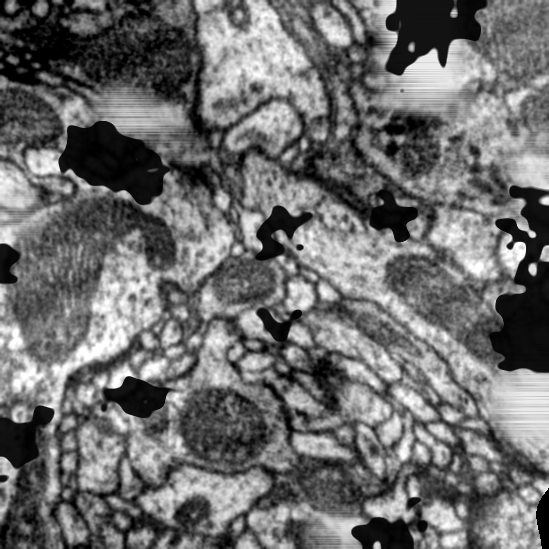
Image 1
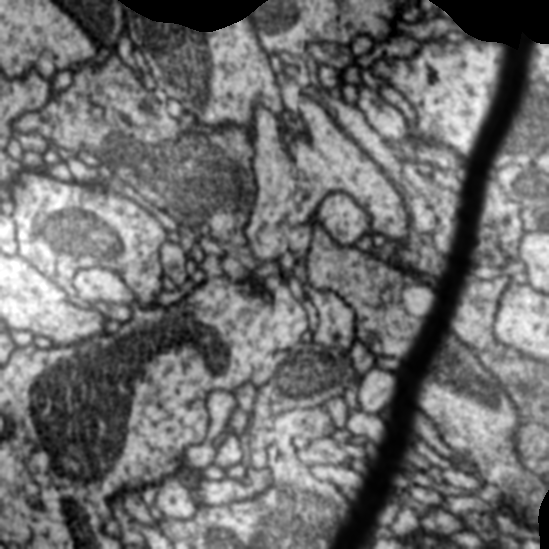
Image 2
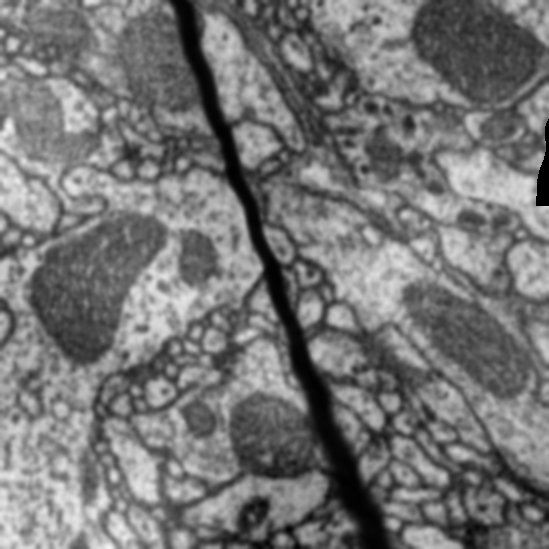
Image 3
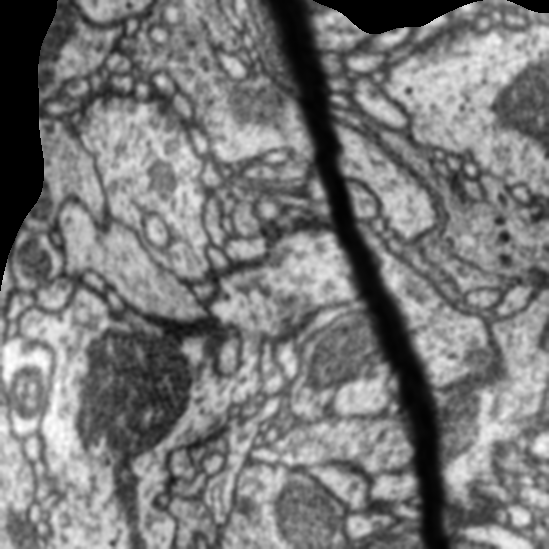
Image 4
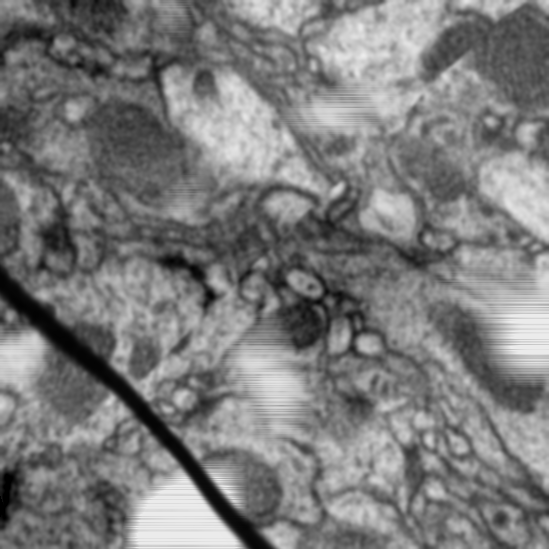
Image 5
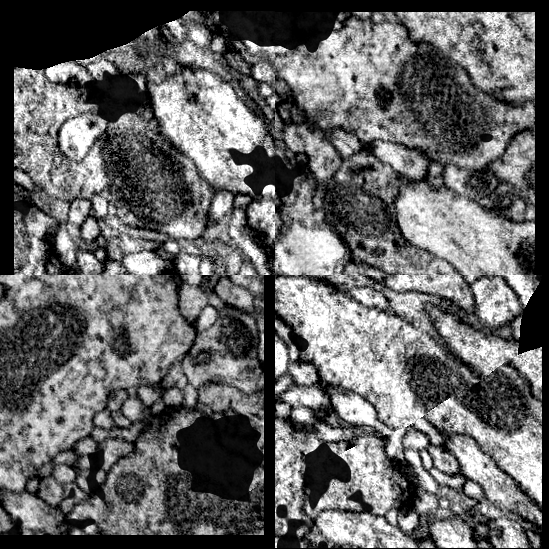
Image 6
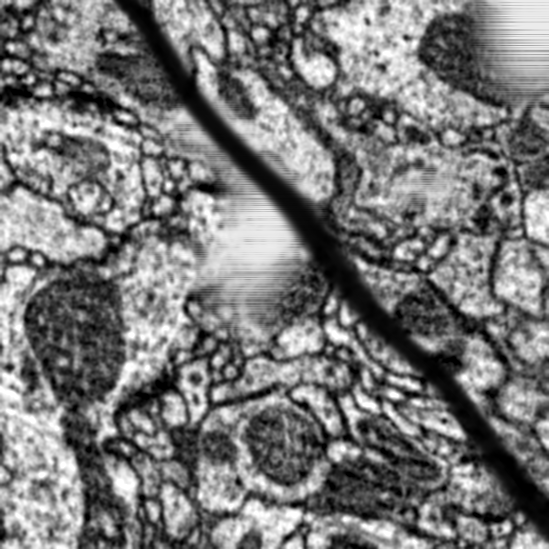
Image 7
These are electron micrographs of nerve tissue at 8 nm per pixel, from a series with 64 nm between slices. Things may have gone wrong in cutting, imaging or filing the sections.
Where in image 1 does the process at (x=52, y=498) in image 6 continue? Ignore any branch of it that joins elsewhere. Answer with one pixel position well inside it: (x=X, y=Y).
(x=86, y=394)

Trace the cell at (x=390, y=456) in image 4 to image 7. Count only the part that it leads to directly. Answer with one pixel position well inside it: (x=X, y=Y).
(x=259, y=374)

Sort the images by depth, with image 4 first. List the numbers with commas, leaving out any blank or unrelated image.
4, 7, 2, 1, 3, 5, 6

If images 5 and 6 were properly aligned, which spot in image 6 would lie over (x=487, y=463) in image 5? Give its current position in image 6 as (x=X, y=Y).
(x=480, y=479)

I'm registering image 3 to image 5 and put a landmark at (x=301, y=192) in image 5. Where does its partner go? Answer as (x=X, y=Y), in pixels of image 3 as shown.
(x=268, y=126)

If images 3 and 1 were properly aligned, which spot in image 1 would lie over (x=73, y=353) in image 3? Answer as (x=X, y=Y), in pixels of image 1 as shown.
(x=47, y=346)

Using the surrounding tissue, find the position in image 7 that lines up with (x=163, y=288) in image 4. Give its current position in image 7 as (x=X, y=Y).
(x=90, y=242)

